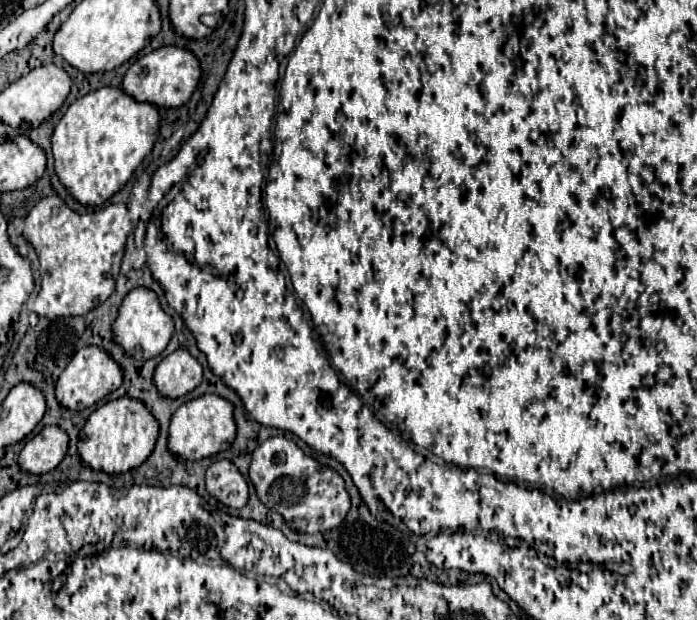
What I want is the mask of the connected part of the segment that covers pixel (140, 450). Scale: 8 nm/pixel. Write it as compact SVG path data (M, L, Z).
M119 398L119 400L111 400L103 406L99 406L85 422L83 430L79 432L79 440L77 440L77 454L83 462L83 466L91 466L91 470L101 470L105 474L125 474L137 466L141 466L149 454L153 452L155 440L159 434L159 424L157 420L149 414L149 410L145 408L145 404L137 402L137 400L129 400L129 398Z

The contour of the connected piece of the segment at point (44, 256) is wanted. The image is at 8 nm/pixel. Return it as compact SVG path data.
M57 196L39 200L25 218L23 238L33 246L41 264L41 292L33 302L33 312L39 318L55 320L83 316L103 304L119 274L125 240L133 224L127 220L125 204L109 204L101 212L77 214Z

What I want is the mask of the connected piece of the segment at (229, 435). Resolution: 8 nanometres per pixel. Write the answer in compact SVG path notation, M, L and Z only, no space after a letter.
M205 394L183 404L171 418L167 448L171 454L183 460L201 460L205 456L215 456L221 450L227 450L235 440L235 422L233 406L215 394Z

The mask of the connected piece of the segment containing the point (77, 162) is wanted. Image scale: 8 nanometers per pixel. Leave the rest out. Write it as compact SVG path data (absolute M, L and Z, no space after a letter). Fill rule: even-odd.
M99 88L75 100L51 136L55 174L73 200L83 206L101 206L119 192L135 168L153 150L159 130L159 110L135 102L121 88Z

